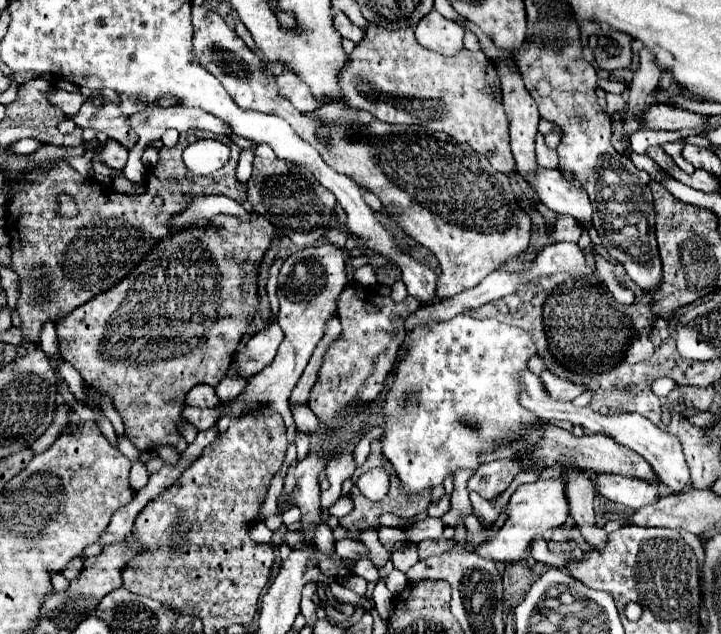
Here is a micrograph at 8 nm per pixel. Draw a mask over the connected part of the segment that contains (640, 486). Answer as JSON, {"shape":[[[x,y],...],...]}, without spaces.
{"shape":[[[601,473],[597,475],[597,491],[613,501],[615,505],[629,507],[629,509],[641,509],[643,505],[657,503],[661,499],[661,491],[655,483],[649,483],[645,479],[637,477],[623,477],[623,475],[611,475]]]}

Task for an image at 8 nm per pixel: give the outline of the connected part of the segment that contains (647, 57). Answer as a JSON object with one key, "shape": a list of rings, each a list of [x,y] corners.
{"shape":[[[643,47],[641,53],[639,53],[639,71],[635,73],[631,85],[629,85],[629,115],[625,119],[625,139],[629,139],[629,135],[633,131],[637,131],[641,127],[641,121],[639,121],[639,113],[641,109],[649,103],[649,97],[651,93],[657,89],[657,81],[661,77],[661,69],[657,67],[655,55]]]}

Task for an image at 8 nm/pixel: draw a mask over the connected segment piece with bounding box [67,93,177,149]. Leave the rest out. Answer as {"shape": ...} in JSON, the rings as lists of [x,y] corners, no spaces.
{"shape":[[[99,95],[99,99],[103,101],[101,107],[97,107],[93,103],[93,97],[85,99],[85,103],[81,105],[77,115],[71,115],[67,119],[73,119],[75,125],[79,129],[93,129],[93,131],[103,131],[107,133],[111,139],[115,139],[117,143],[121,143],[125,149],[131,149],[137,143],[137,133],[131,129],[129,125],[129,117],[135,113],[145,111],[147,107],[171,107],[177,105],[177,97],[159,97],[153,103],[143,103],[137,97],[129,97],[129,95],[119,95],[119,103],[109,101],[107,97]]]}

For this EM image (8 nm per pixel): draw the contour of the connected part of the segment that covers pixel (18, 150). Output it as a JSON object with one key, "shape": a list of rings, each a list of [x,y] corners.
{"shape":[[[21,139],[17,143],[13,143],[9,149],[17,155],[28,155],[35,152],[43,143],[37,143],[35,139]]]}

